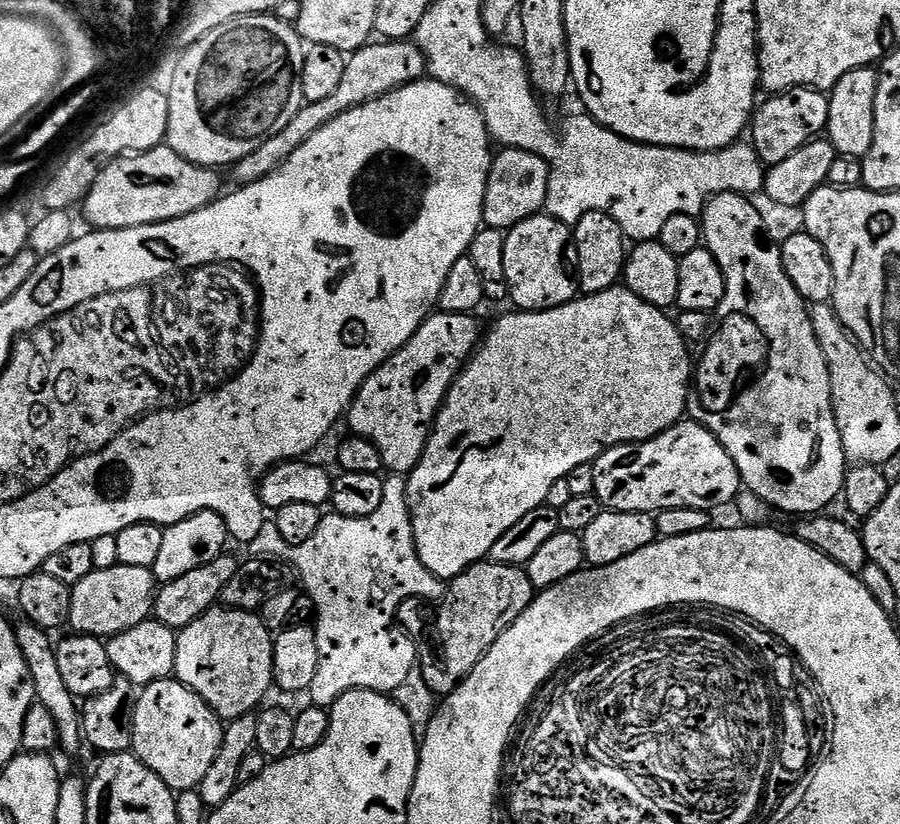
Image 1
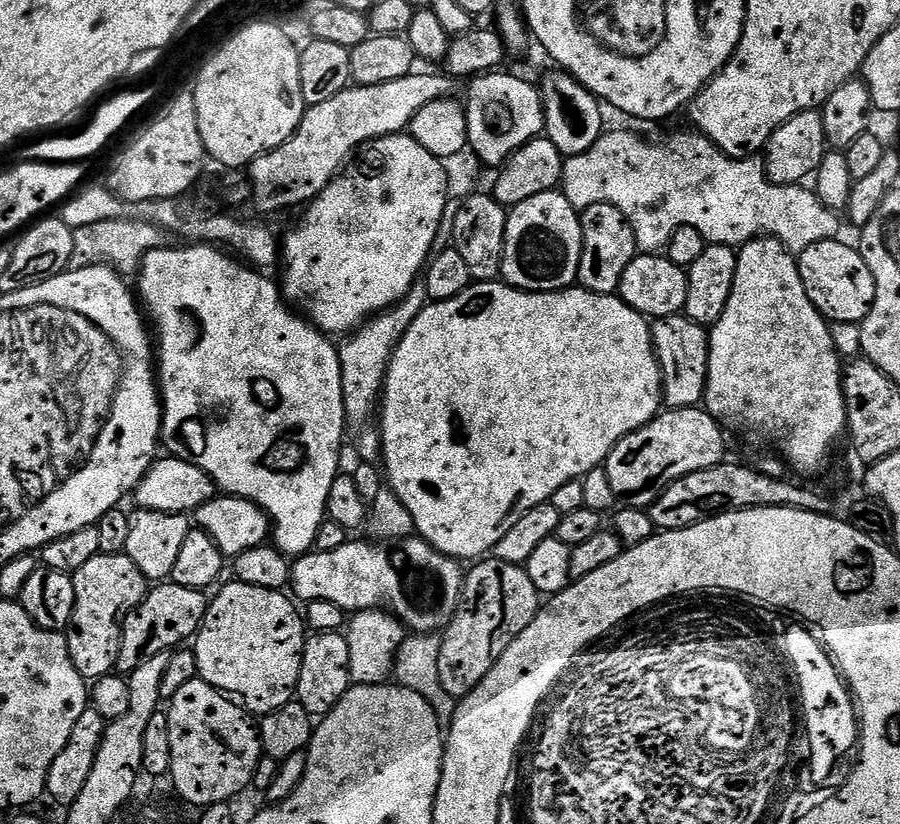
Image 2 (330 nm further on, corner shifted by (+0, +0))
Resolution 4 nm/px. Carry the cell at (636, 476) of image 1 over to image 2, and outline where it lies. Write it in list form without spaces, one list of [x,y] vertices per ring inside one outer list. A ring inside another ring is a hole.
[[[703,407],[661,411],[649,424],[617,442],[608,455],[606,467],[617,501],[629,508],[651,508],[674,482],[725,459],[723,434],[721,425]]]

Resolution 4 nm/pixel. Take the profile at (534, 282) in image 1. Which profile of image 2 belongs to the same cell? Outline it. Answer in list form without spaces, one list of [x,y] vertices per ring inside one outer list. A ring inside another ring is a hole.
[[[563,191],[534,194],[509,211],[500,263],[503,283],[521,292],[562,292],[577,283],[581,258],[580,212],[570,206]]]

